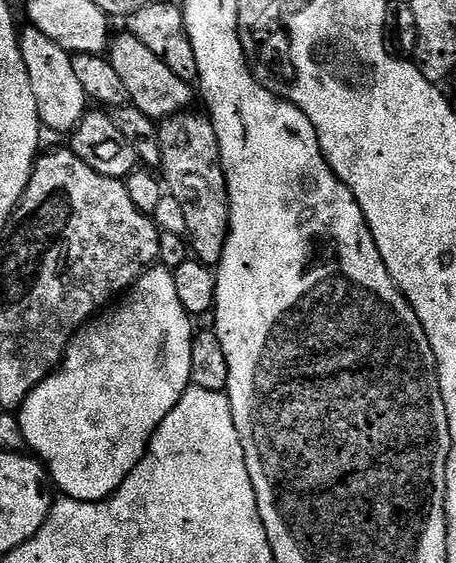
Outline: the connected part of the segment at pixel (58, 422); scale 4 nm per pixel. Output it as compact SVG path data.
M155 264L125 291L117 305L91 318L74 334L61 367L26 397L17 411L22 435L27 447L44 463L53 485L58 485L65 497L102 502L115 494L136 464L140 464L160 424L192 385L192 340L196 326L190 322L191 315L180 304L180 296L176 296L173 273Z

